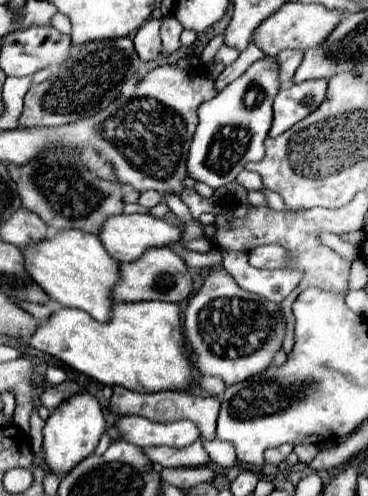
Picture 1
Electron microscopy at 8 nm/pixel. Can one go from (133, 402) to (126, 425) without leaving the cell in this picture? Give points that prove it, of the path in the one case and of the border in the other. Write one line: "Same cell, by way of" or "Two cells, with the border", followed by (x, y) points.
Two cells, with the border (115, 417), (120, 415), (139, 415), (153, 422), (163, 424), (188, 420), (193, 422), (200, 430), (200, 437)

